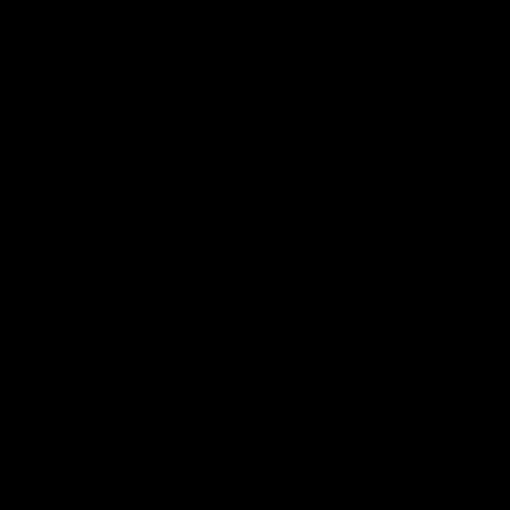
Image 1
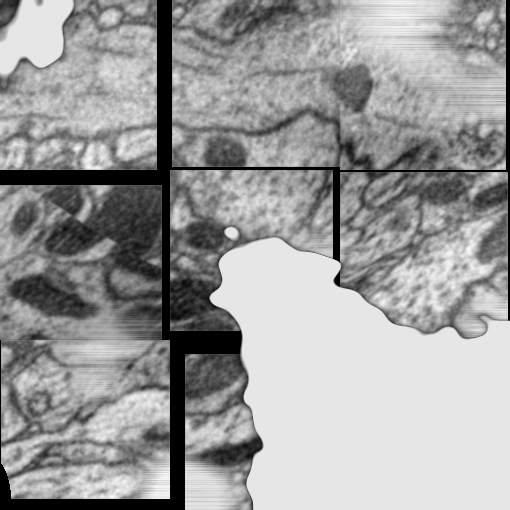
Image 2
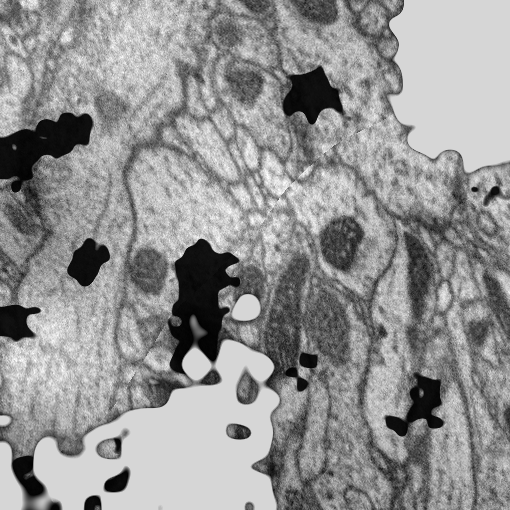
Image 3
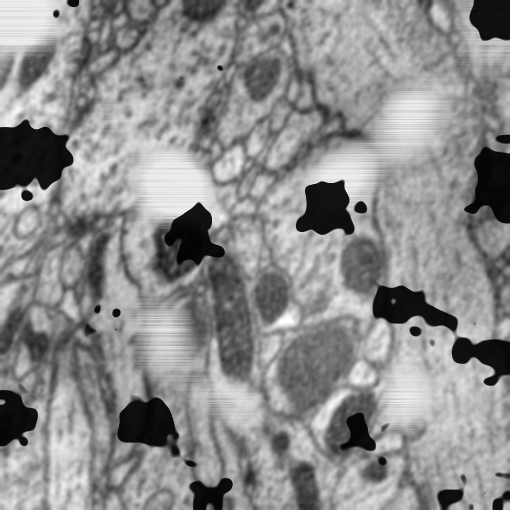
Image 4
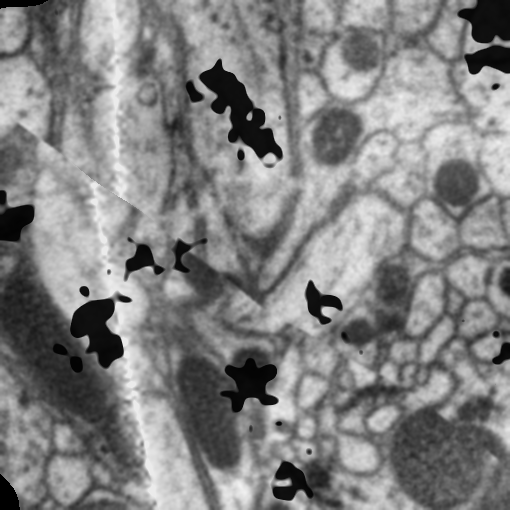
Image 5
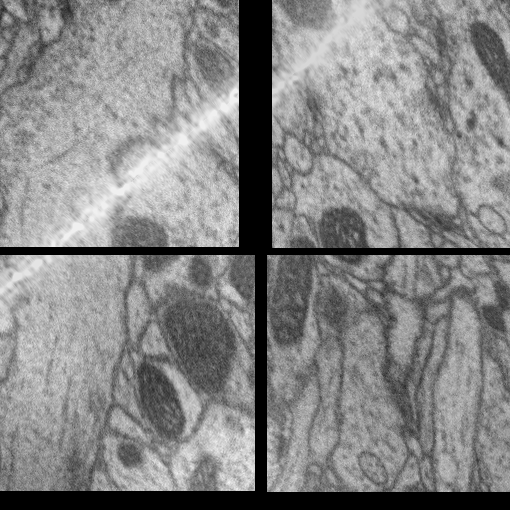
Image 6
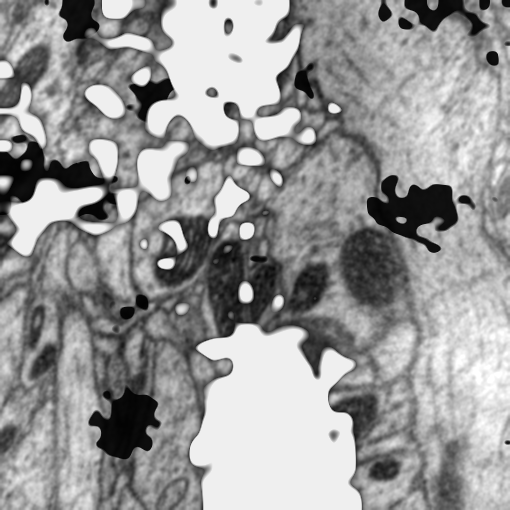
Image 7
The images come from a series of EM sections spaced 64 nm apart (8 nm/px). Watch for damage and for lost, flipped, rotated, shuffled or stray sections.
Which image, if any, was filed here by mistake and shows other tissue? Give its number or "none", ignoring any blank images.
5

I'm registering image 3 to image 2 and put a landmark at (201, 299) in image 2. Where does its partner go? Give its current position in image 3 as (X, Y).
(288, 324)

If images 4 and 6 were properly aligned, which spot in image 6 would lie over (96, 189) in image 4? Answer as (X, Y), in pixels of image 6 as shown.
(424, 191)

